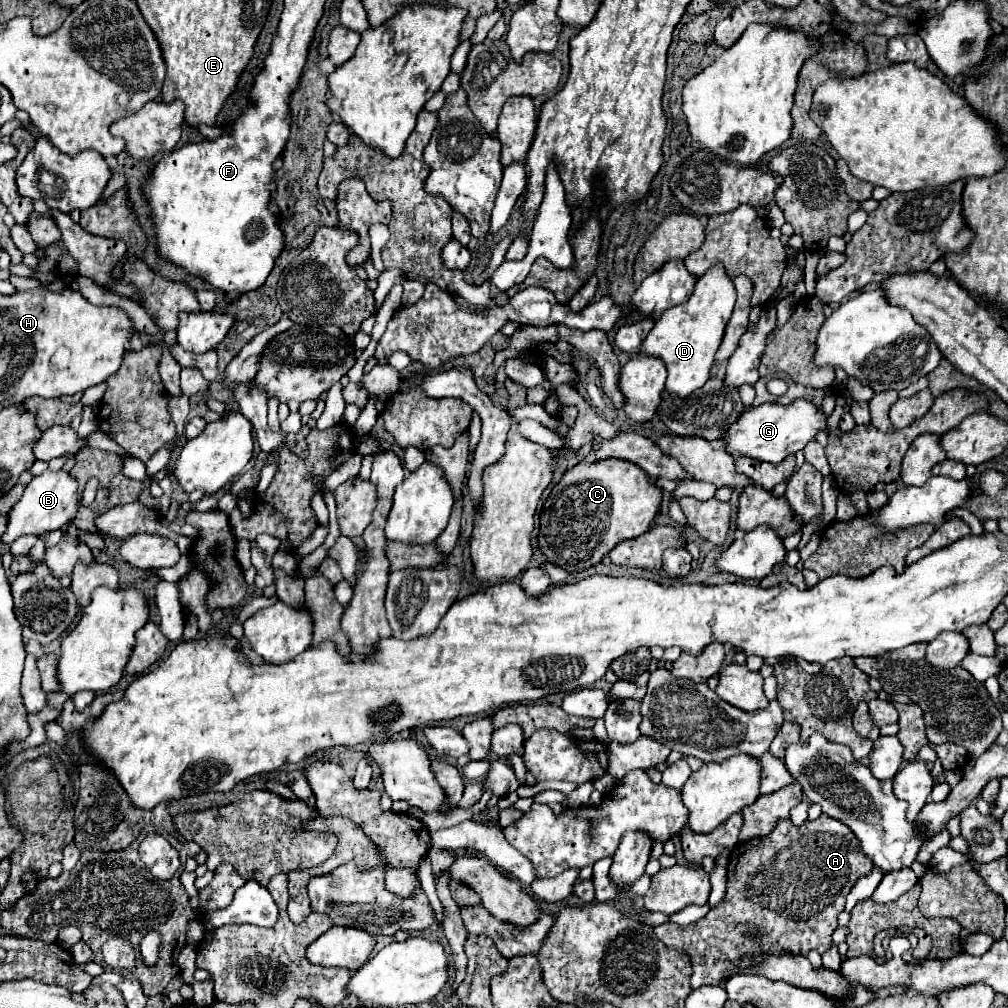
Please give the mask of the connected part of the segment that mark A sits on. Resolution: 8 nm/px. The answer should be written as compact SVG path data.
M820 816L816 820L806 820L802 826L794 826L790 820L780 820L778 826L764 838L754 838L752 842L740 842L728 862L728 890L724 900L714 906L704 918L690 926L676 926L672 922L656 926L656 938L668 948L686 952L692 962L692 988L704 984L720 984L728 978L732 962L760 954L808 954L816 950L824 954L832 946L832 932L836 930L836 916L844 910L846 896L852 884L872 870L872 862L860 850L860 840L844 826L840 820Z

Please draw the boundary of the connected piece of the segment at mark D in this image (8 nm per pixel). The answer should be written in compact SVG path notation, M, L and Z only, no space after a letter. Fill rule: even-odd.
M712 266L704 276L698 278L692 296L672 310L666 310L660 320L654 322L654 328L638 348L638 354L660 358L668 370L666 392L674 396L688 396L708 380L714 354L720 346L726 322L732 314L736 302L736 290L732 280L726 276L722 266Z

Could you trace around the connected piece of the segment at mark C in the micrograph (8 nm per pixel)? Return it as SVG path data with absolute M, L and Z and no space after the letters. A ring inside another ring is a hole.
M608 458L600 462L578 462L552 488L540 512L538 550L566 572L588 570L622 540L636 538L650 528L662 502L662 490L650 484L648 474L636 464Z

